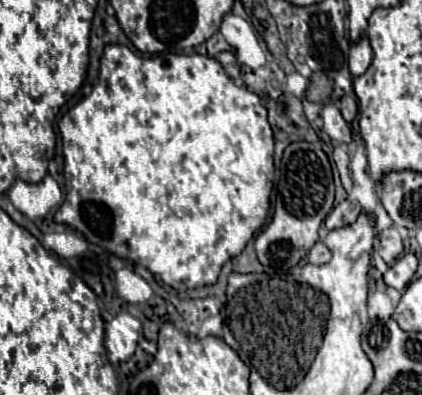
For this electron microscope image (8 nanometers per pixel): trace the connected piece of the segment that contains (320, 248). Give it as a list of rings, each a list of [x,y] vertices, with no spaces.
[[[317,242],[309,252],[309,262],[311,264],[325,264],[329,258],[331,258],[331,252],[323,242]]]

